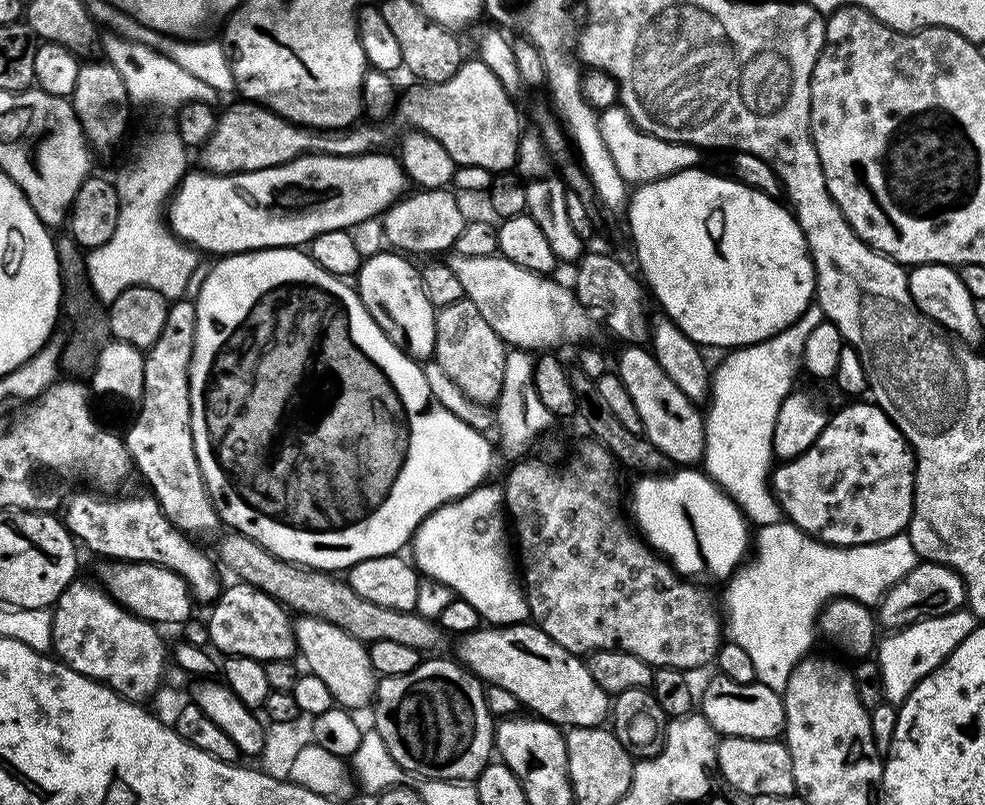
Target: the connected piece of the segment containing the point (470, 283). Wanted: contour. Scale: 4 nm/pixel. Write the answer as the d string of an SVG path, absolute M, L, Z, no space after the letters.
M456 254L453 257L453 260L450 260L450 267L454 270L454 274L458 274L458 282L462 282L462 290L466 299L474 302L474 306L478 306L482 318L486 318L486 322L494 326L494 330L503 338L505 345L517 344L520 348L552 350L555 349L555 344L587 338L588 331L592 328L591 322L588 321L589 313L576 299L576 293L571 287L563 288L562 285L555 284L554 281L547 280L544 276L539 276L539 271L515 264L501 254L491 256Z

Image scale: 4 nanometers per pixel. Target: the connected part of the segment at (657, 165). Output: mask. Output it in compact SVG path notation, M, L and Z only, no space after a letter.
M623 107L608 108L607 111L601 113L600 127L610 158L628 184L638 186L652 180L673 176L687 168L699 165L698 162L702 156L699 149L689 144L672 144L655 135L644 134L632 123Z

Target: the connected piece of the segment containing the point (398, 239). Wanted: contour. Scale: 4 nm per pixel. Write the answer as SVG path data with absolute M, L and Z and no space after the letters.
M420 190L417 193L417 196L405 195L398 206L388 208L386 216L392 220L385 222L384 232L392 243L389 245L408 254L412 254L412 251L444 252L447 248L451 249L458 237L464 233L466 223L459 202L448 190Z

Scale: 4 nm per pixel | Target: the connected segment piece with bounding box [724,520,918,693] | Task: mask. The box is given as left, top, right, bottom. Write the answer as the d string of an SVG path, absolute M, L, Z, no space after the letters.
M779 520L759 527L754 534L753 554L754 558L740 565L725 583L724 606L728 616L727 620L725 614L726 628L727 631L728 628L730 630L731 643L740 646L749 655L756 680L778 693L783 693L788 685L789 674L797 662L811 651L819 615L827 602L836 597L852 597L864 605L875 605L889 588L916 568L918 563L916 551L907 533L891 536L878 543L834 547L802 531L789 520Z

